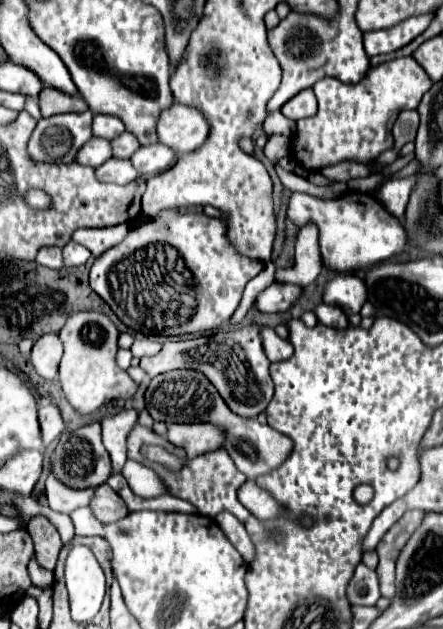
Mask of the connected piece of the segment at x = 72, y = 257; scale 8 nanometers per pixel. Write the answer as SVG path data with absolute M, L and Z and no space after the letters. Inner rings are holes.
M69 241L63 247L63 265L65 267L79 267L83 263L87 263L87 259L91 257L91 251L75 241Z

